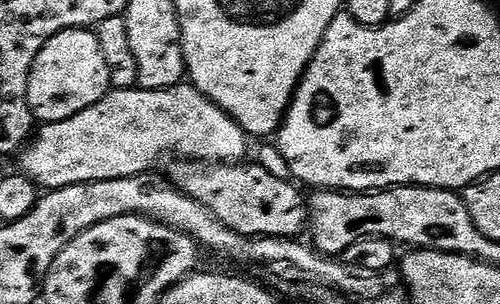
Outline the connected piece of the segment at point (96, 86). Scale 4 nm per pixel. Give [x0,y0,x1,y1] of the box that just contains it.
[29,28,112,124]

